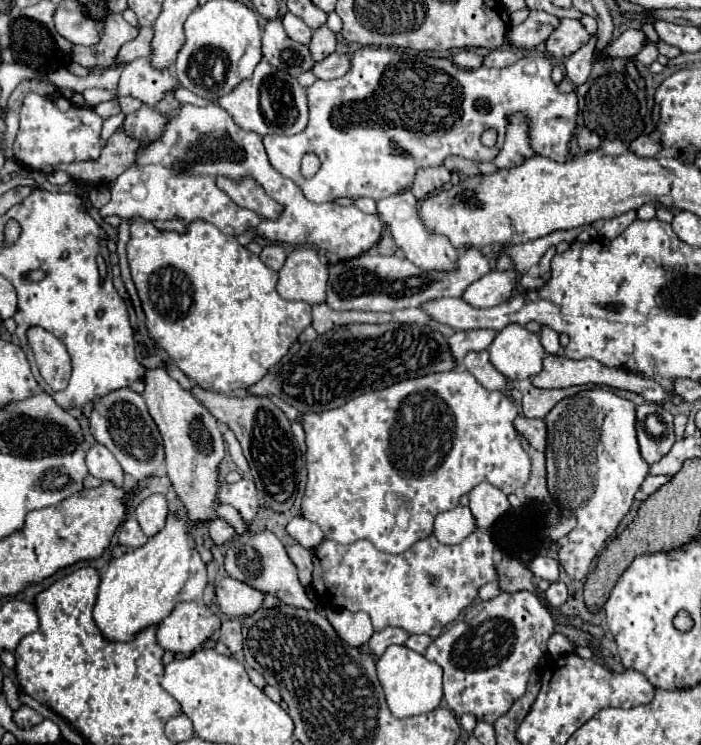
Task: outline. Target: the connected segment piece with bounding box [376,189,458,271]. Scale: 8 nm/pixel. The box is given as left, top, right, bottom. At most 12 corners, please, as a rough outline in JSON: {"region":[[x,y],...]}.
{"region":[[410,189],[376,201],[406,259],[424,271],[454,269],[456,249],[426,229]]}

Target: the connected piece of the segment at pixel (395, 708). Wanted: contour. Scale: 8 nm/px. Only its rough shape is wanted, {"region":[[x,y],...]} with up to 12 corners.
{"region":[[402,645],[376,667],[388,707],[406,719],[442,701],[442,667]]}

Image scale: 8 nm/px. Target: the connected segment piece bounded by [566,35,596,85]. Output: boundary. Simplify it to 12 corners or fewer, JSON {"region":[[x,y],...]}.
{"region":[[596,35],[566,59],[574,85],[586,83],[592,69]]}

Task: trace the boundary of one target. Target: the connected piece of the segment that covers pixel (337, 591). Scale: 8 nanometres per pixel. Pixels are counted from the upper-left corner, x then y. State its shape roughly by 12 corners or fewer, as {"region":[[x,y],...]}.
{"region":[[492,537],[400,555],[324,539],[312,587],[434,639],[496,579]]}

